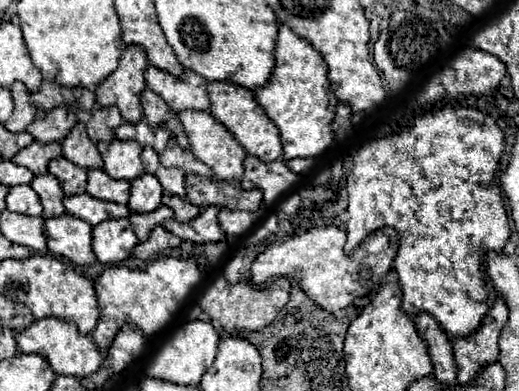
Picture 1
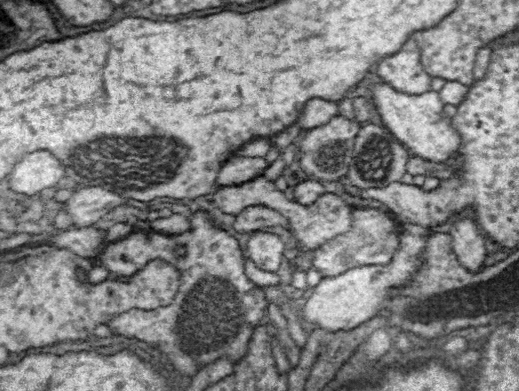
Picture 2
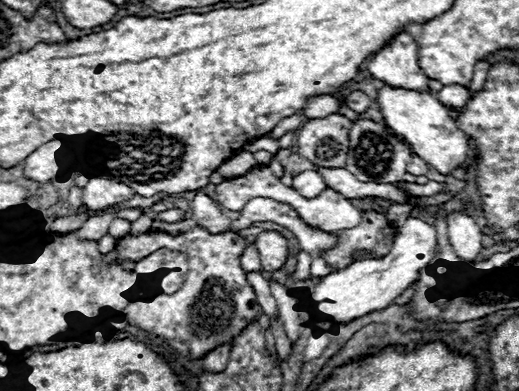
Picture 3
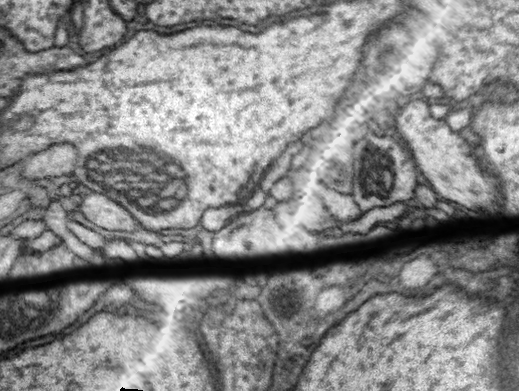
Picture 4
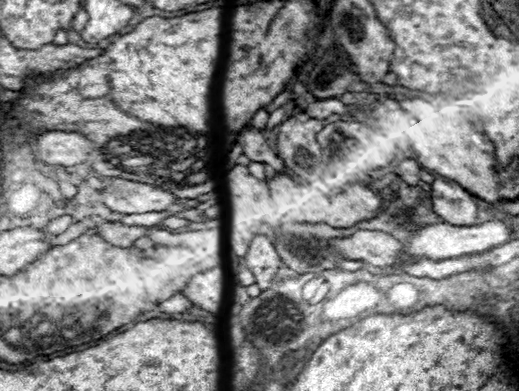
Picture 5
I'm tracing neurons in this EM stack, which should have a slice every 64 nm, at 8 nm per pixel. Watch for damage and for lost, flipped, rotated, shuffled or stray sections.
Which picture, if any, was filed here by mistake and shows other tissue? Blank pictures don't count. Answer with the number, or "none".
1

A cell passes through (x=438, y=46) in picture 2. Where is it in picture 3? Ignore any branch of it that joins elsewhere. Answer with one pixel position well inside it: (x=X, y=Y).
(x=503, y=3)

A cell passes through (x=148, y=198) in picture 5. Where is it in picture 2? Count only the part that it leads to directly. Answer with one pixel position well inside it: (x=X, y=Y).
(x=87, y=205)

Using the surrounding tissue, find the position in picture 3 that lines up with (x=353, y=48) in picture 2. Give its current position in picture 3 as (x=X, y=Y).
(x=347, y=46)

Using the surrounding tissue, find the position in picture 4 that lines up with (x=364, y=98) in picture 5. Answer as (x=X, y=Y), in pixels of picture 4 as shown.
(x=396, y=110)

